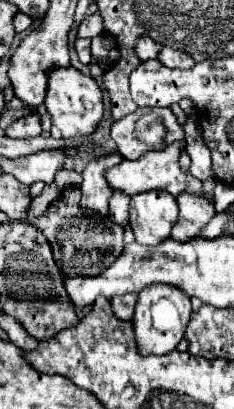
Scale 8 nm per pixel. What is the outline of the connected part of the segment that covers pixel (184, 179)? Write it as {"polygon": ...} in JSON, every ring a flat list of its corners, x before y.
{"polygon":[[173,143,173,145,167,145,163,151,149,151,143,157,139,157,137,161,123,159,119,165,105,171,105,179,113,191,121,191,129,197,143,193,143,191,151,191,151,189,163,189,175,197,183,191,203,193,203,183,199,179,195,179,191,173,181,171,181,167,179,167,181,147,183,147,183,143]]}

